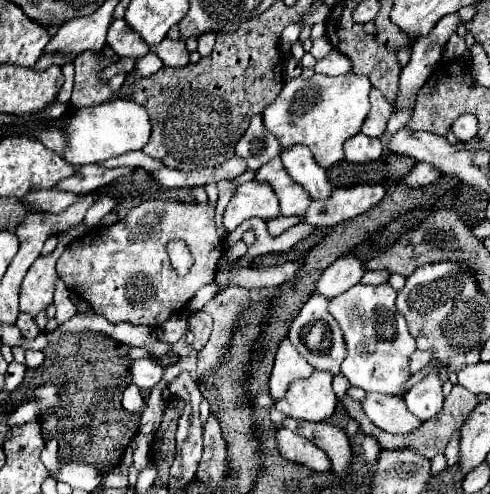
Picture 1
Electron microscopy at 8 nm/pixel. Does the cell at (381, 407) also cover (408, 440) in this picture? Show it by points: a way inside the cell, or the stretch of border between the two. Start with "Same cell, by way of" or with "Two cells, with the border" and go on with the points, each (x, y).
Two cells, with the border (361, 402), (361, 408), (364, 412), (364, 415), (374, 425), (376, 425), (377, 428), (383, 429), (388, 433), (411, 433), (421, 425), (421, 422)

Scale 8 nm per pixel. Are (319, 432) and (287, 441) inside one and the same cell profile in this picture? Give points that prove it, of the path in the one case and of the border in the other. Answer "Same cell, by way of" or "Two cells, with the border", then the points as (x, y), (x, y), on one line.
Two cells, with the border (283, 428), (288, 428), (290, 431), (306, 437), (306, 439), (312, 441), (314, 445), (317, 445), (324, 451), (331, 461), (331, 470)

